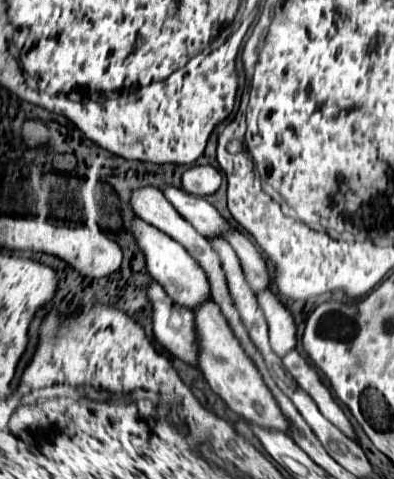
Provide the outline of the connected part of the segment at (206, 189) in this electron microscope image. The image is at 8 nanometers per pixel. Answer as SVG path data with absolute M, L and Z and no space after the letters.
M192 165L192 167L186 167L182 175L182 185L192 195L208 197L220 189L222 175L212 165Z

